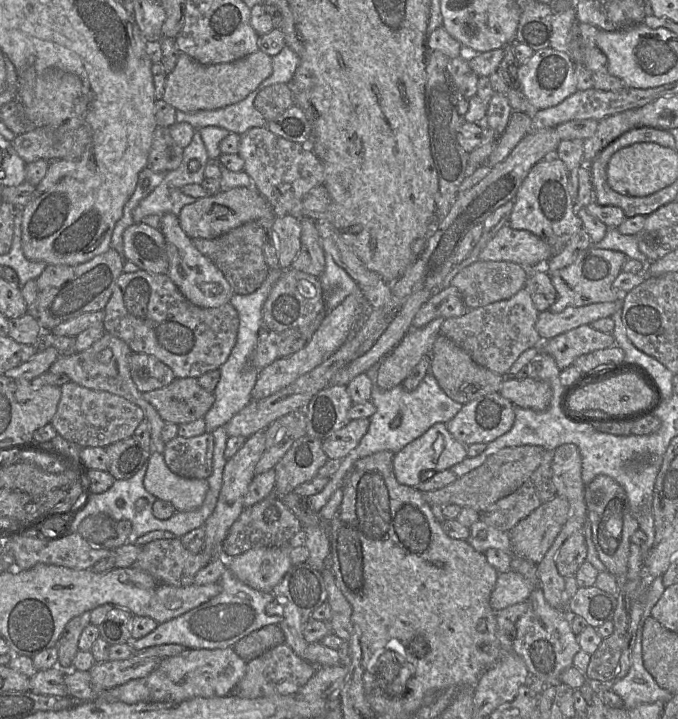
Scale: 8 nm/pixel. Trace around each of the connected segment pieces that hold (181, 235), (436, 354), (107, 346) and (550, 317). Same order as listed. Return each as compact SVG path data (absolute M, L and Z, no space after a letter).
M172 213L161 216L160 229L165 238L168 258L167 276L192 304L202 308L217 308L227 304L234 295L223 273L193 245L179 225L178 217Z
M439 335L434 342L429 372L449 398L463 405L489 393L499 392L504 379L504 376L475 363L465 351L444 335Z
M105 332L99 340L84 351L76 352L69 356L60 356L60 358L50 366L48 372L65 374L72 382L82 387L110 392L114 395L121 396L140 407L144 412L150 428L150 451L163 454L165 450L165 442L161 433L166 422L161 418L158 411L144 399L143 392L138 390L131 378L129 356L132 352L133 351L126 342Z
M619 296L617 301L567 307L559 313L549 310L539 312L535 323L536 331L542 341L549 340L581 325L590 325L600 318L611 317L619 309Z

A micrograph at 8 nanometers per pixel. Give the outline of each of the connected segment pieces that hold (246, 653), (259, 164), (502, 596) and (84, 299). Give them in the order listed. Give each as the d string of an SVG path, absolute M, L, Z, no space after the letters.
M269 625L243 637L232 648L240 658L248 663L281 644L285 644L282 629L279 625Z
M265 126L250 128L240 135L238 155L244 161L243 171L268 200L276 216L296 216L302 197L324 182L324 168L311 148L276 135Z
M512 570L500 573L490 597L490 605L497 612L527 602L534 588L534 585L519 573Z
M110 248L105 253L78 265L46 265L41 275L34 280L36 299L28 306L27 313L38 322L43 331L51 331L57 325L82 314L104 310L118 277L123 273L123 263L124 258L117 251Z

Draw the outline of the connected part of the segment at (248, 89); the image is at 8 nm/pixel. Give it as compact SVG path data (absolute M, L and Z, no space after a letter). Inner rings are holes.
M257 50L233 62L202 65L180 51L175 68L166 77L162 100L176 111L187 113L235 104L245 99L272 74L271 59L271 56Z

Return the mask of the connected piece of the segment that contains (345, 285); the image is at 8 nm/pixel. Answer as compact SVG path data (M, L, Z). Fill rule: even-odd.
M325 254L325 268L320 275L327 312L339 305L348 295L359 292L358 284L339 266L333 257Z

